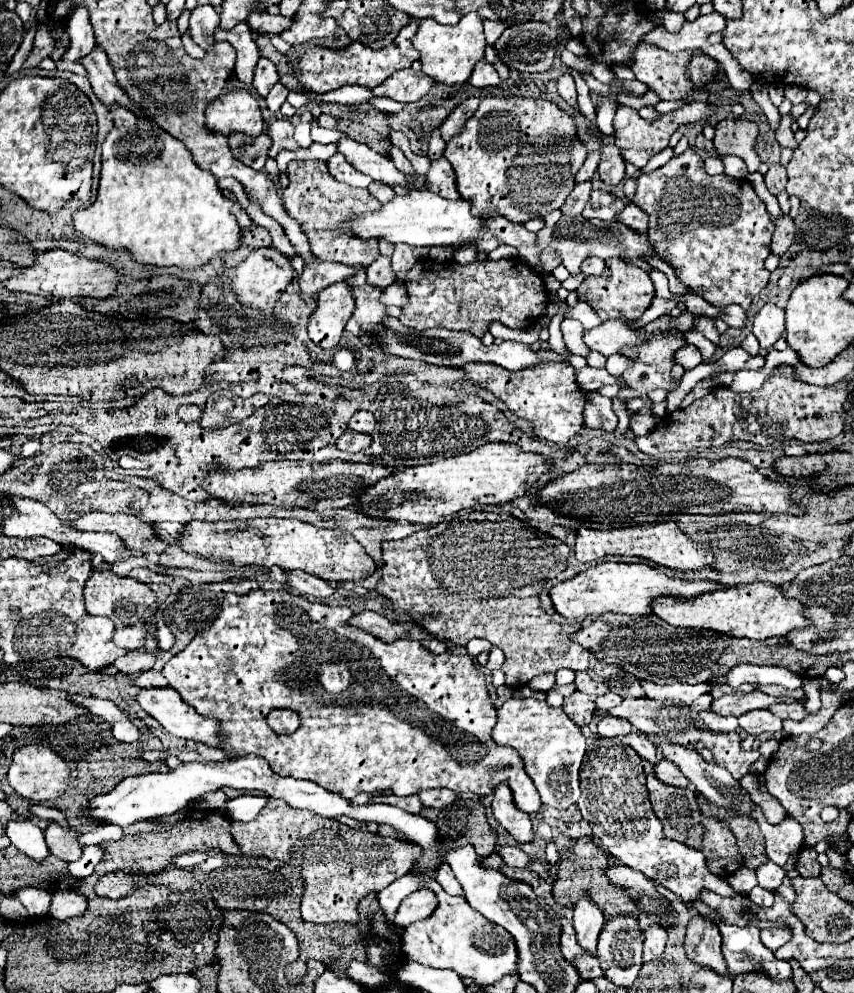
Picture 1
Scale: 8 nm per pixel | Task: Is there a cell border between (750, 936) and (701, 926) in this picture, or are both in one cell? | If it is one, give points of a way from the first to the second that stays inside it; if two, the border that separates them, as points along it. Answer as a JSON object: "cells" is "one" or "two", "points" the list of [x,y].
{"cells":"two","points":[[709,917],[710,921],[713,921],[720,930],[722,940],[722,955],[724,956],[725,964],[727,964],[729,974]]}

